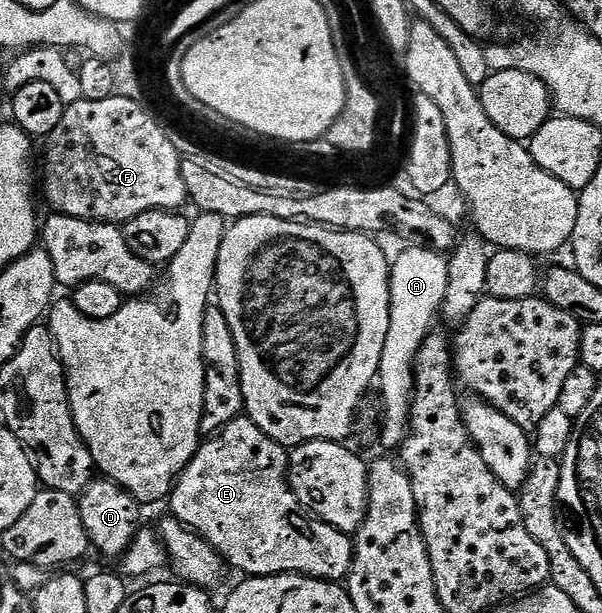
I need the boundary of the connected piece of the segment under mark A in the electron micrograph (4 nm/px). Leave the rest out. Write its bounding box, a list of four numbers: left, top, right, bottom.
[377,246,449,449]

